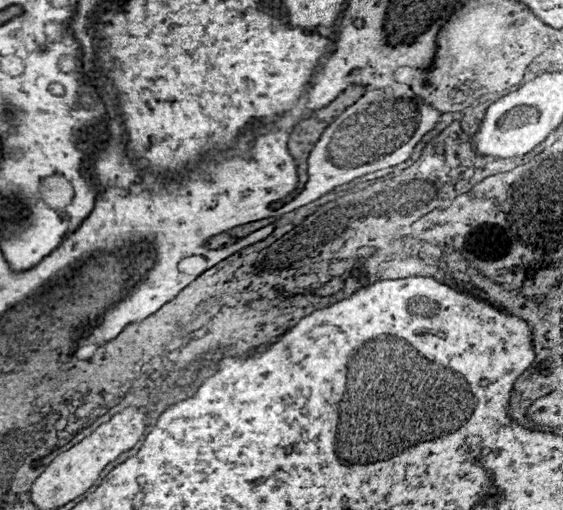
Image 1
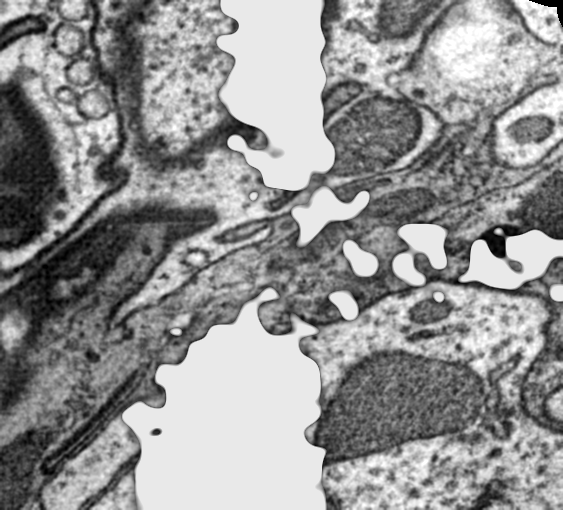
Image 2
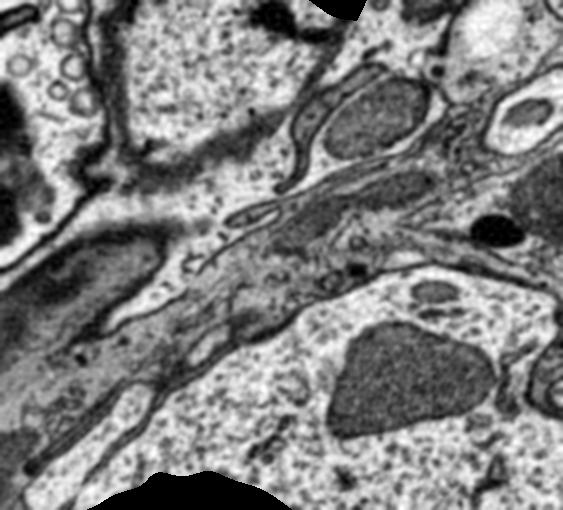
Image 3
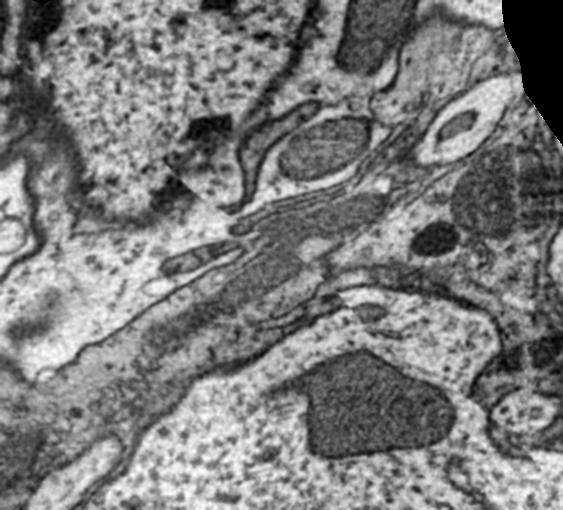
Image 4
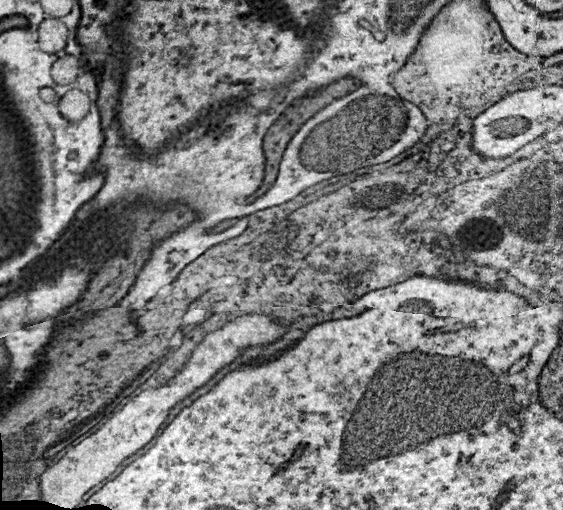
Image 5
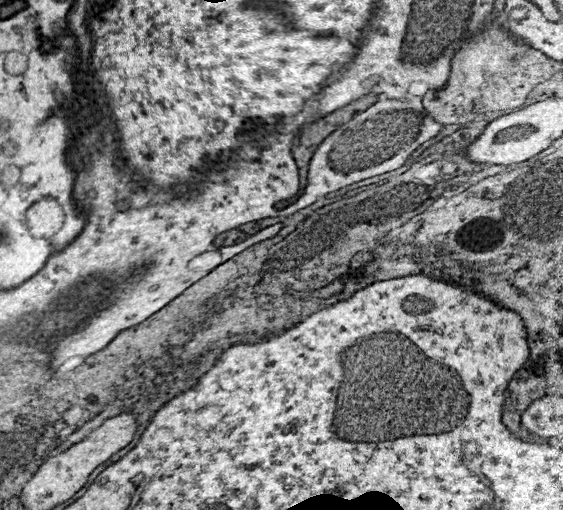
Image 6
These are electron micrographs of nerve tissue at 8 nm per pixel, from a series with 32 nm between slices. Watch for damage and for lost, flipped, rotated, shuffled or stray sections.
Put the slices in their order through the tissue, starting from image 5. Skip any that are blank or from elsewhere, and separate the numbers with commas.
5, 2, 3, 1, 6, 4

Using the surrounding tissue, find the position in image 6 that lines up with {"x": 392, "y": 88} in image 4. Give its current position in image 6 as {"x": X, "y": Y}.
{"x": 444, "y": 92}

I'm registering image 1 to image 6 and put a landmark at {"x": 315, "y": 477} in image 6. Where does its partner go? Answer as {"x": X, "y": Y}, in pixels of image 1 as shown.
{"x": 323, "y": 500}

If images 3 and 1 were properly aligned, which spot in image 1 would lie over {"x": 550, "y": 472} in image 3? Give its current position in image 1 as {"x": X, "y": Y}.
{"x": 542, "y": 481}

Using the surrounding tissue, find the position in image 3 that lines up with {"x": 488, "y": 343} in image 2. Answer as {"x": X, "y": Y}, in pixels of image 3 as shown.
{"x": 503, "y": 328}

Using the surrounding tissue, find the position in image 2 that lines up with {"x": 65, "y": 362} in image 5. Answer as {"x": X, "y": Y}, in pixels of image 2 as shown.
{"x": 56, "y": 362}

